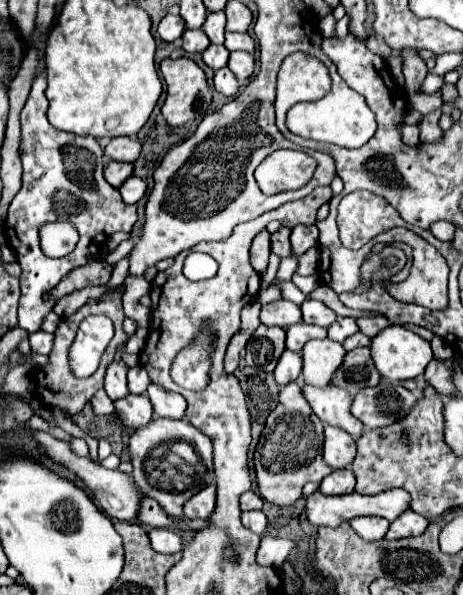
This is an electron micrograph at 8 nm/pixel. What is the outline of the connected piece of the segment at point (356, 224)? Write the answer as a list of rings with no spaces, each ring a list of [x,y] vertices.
[[[354,191],[342,197],[336,223],[342,245],[360,249],[376,233],[402,225],[402,219],[384,197],[372,195],[370,191]]]

